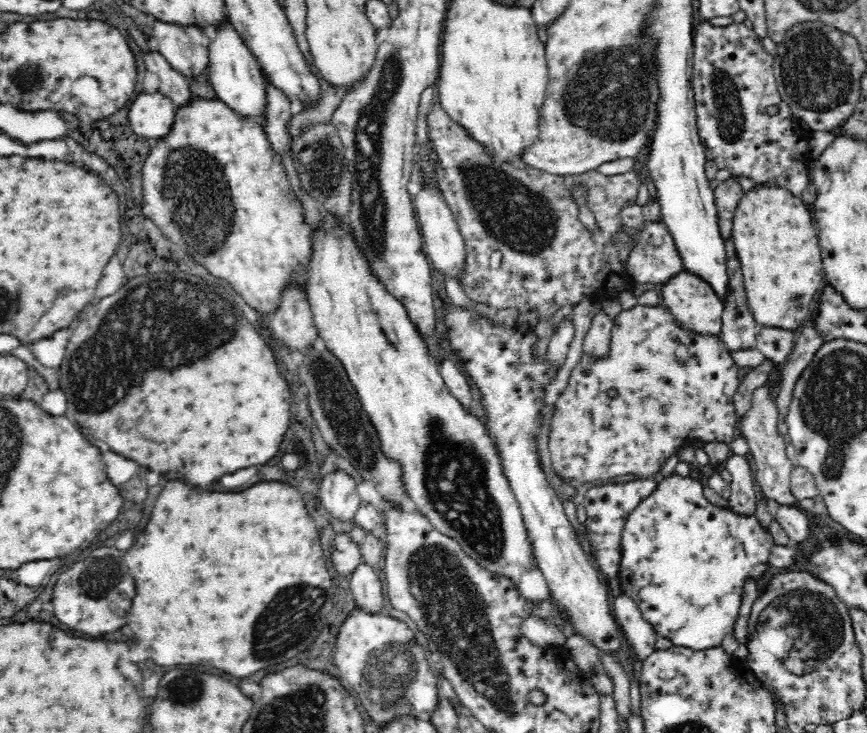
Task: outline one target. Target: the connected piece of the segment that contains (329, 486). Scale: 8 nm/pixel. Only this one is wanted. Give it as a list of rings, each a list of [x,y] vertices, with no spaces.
[[[334,468],[318,480],[318,496],[332,518],[352,521],[360,504],[356,479],[342,469]]]

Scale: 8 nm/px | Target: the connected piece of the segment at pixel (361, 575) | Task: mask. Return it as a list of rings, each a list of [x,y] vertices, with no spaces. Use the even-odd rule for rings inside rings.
[[[362,558],[358,566],[348,574],[349,590],[355,603],[365,612],[381,612],[383,603],[382,584],[376,567]]]

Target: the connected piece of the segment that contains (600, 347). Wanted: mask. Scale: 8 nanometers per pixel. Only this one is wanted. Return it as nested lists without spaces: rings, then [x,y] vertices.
[[[598,312],[591,320],[590,328],[588,329],[583,341],[583,352],[592,358],[606,358],[610,352],[612,344],[612,328],[614,322],[604,312]]]

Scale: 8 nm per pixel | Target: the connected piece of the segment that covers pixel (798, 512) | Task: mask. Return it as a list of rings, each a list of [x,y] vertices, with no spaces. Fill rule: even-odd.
[[[766,499],[766,506],[768,506],[768,512],[772,518],[776,517],[784,527],[790,538],[790,543],[802,546],[806,542],[808,534],[812,532],[810,519],[803,513],[803,510],[797,508],[797,506],[782,506],[769,499]]]

